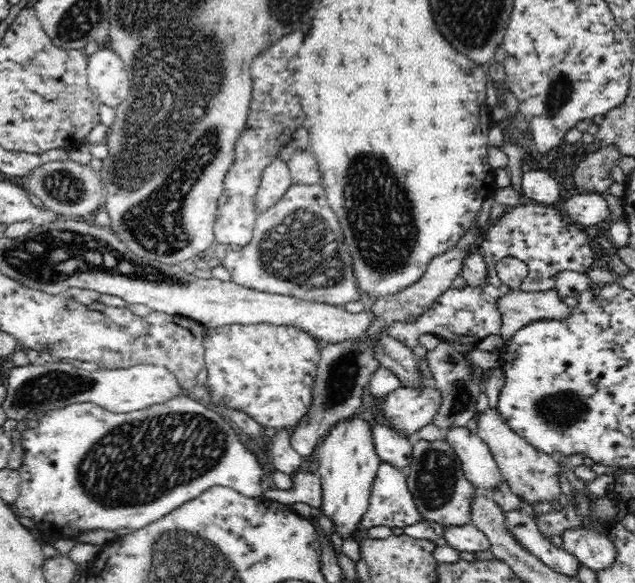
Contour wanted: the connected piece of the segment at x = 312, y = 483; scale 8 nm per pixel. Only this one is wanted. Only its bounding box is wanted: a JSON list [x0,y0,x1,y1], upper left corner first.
[263,472,322,508]

